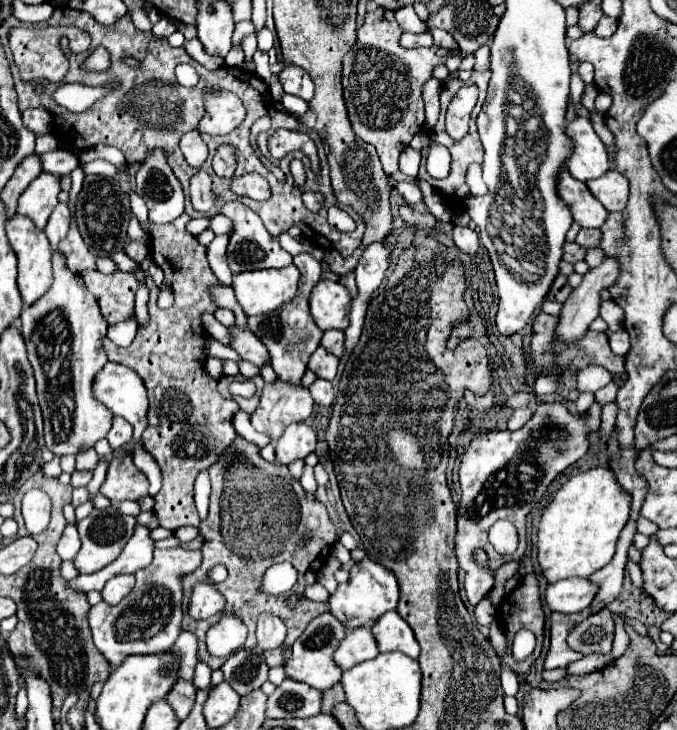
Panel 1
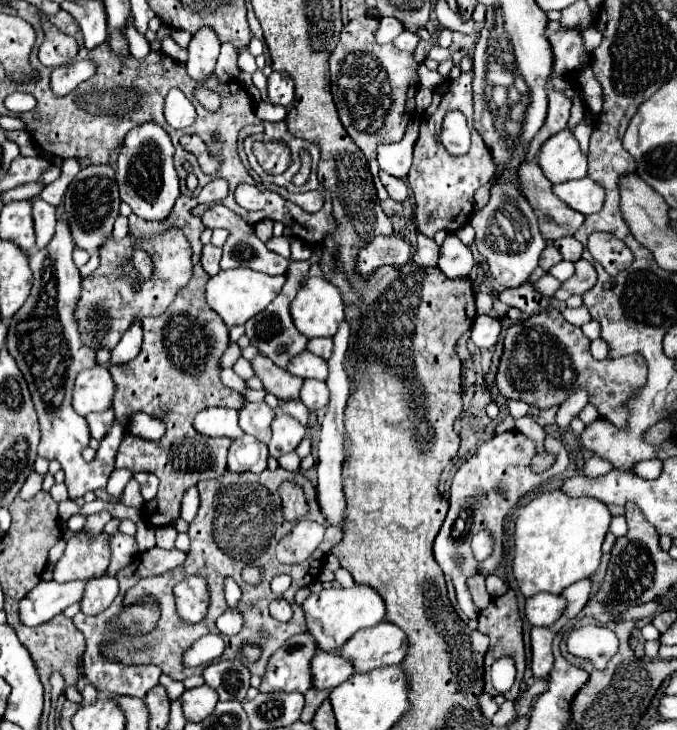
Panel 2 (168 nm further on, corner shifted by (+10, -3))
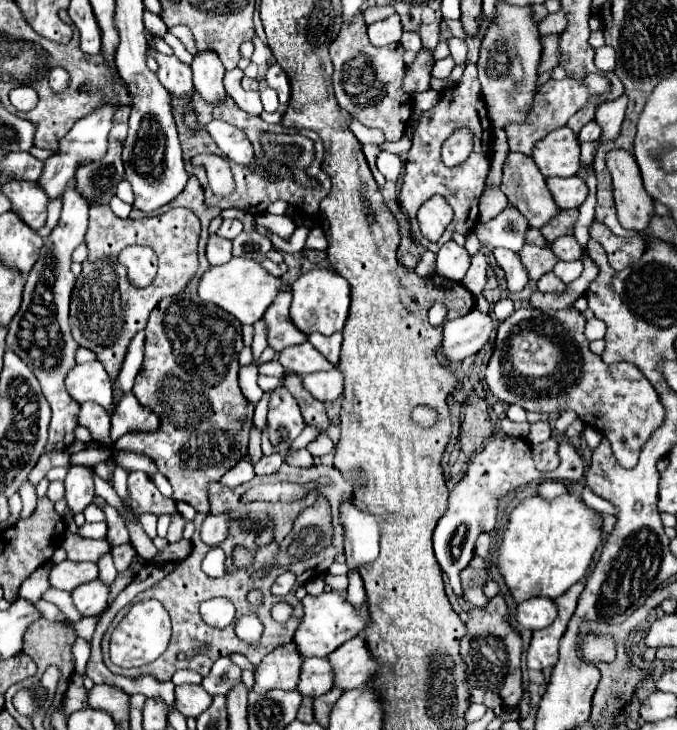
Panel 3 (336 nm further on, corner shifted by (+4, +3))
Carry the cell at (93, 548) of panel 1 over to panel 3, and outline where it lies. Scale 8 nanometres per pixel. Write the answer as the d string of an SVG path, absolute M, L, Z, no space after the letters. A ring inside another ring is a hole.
M70 559L58 563L50 571L50 587L72 591L82 583L94 581L98 577L98 565L96 563L74 563Z

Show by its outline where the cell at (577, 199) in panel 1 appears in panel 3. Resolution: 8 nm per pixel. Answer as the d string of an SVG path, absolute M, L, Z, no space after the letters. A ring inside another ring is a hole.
M508 153L506 161L504 161L504 169L502 169L502 185L500 189L506 193L508 203L512 207L516 207L530 223L530 227L540 229L542 225L546 225L558 211L554 199L550 197L550 191L546 187L546 179L542 177L542 173L538 171L538 167L534 165L534 161L528 155L522 153Z

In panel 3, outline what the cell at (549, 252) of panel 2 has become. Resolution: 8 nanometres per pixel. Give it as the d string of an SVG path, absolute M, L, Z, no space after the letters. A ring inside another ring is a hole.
M528 243L522 247L522 251L518 251L518 255L522 259L522 265L528 271L530 281L538 281L544 273L552 271L552 267L558 261L550 249L544 249L538 245L528 245Z

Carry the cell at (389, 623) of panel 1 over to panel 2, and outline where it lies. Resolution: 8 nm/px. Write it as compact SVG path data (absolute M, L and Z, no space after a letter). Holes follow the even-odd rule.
M380 621L380 625L374 625L372 629L362 629L360 633L356 633L356 637L352 637L352 641L346 641L342 647L342 655L352 661L354 671L366 673L376 667L402 663L406 657L406 651L408 651L406 643L408 641L406 641L404 633L396 625L392 625L390 621Z

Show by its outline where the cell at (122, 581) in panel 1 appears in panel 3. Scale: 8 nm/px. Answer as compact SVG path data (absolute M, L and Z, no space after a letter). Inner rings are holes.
M94 579L94 581L90 581L90 583L82 585L82 587L76 587L70 593L74 607L84 617L98 615L100 611L104 611L106 601L108 601L108 595L110 595L110 585L104 585L98 579Z

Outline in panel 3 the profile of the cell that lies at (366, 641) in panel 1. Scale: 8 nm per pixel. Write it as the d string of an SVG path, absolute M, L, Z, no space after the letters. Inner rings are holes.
M304 659L296 691L304 697L320 697L330 691L332 667L328 659Z

